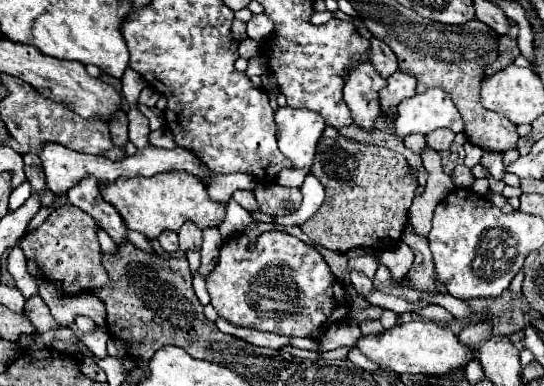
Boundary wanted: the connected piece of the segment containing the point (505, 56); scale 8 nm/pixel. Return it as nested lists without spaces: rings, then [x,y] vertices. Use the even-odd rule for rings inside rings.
[[[512,25],[506,35],[498,37],[498,59],[494,63],[486,65],[486,75],[492,75],[492,73],[508,67],[510,63],[514,63],[514,59],[520,55],[520,49],[516,45],[516,37],[518,37],[516,25]]]

